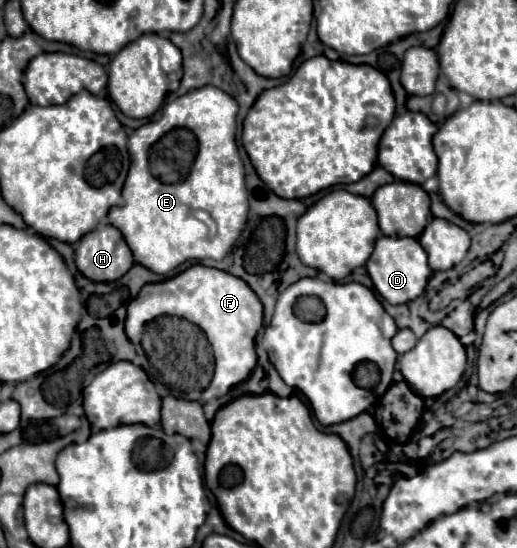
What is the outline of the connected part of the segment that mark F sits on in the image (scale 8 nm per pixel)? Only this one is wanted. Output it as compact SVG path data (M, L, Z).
M194 263L171 279L145 285L139 295L129 302L125 321L125 333L131 343L139 349L139 353L143 325L159 315L177 315L199 325L213 347L215 375L211 385L203 391L201 403L207 403L215 397L223 397L231 387L251 375L253 367L257 364L255 338L259 327L263 325L263 305L257 295L249 289L249 285L245 285L245 281L241 281L239 277Z

